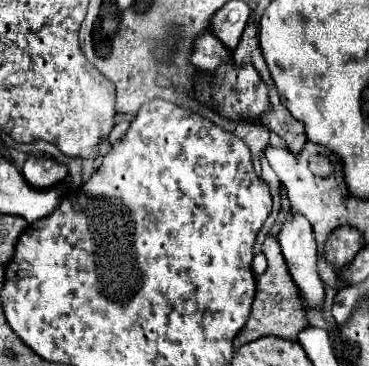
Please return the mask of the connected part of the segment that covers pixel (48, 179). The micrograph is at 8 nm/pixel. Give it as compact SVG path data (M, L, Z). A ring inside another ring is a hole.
M30 156L22 168L22 174L24 174L26 182L32 184L36 190L46 190L48 186L60 184L66 178L68 168L54 158Z

